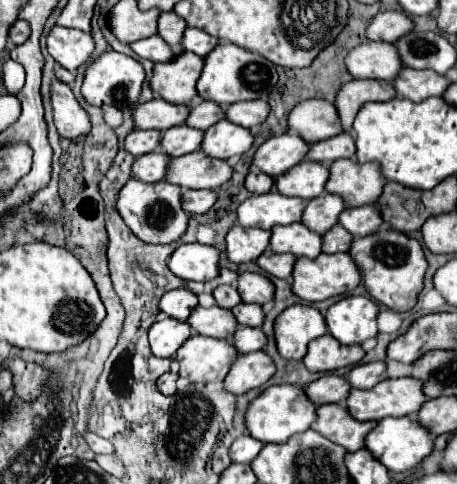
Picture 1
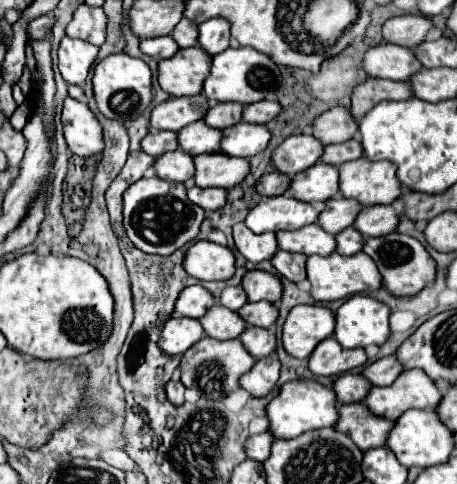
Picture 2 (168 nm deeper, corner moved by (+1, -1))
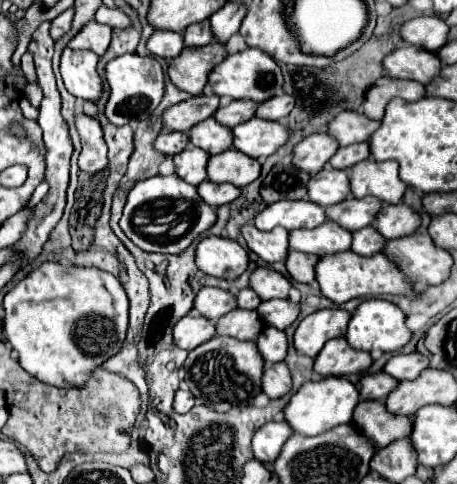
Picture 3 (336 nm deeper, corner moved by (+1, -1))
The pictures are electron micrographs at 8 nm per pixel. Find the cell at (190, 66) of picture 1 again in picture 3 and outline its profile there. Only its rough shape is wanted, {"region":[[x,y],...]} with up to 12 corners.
{"region":[[221,42],[185,48],[169,62],[171,82],[201,94],[227,58]]}

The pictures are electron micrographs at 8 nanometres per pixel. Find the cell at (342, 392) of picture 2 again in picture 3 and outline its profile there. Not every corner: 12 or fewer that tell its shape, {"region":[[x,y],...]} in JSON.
{"region":[[387,372],[361,378],[363,400],[385,400],[399,380]]}

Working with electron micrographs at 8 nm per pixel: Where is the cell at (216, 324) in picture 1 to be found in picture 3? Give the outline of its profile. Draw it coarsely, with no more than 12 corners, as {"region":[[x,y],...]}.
{"region":[[231,310],[217,334],[257,340],[265,324],[255,310]]}

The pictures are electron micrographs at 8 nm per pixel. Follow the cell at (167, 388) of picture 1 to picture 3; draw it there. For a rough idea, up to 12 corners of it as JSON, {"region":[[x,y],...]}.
{"region":[[189,390],[175,394],[173,408],[187,414],[193,408],[193,394]]}

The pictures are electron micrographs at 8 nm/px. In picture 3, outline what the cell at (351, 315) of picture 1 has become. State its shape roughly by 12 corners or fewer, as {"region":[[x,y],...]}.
{"region":[[369,298],[353,312],[355,350],[397,352],[411,340],[399,306]]}

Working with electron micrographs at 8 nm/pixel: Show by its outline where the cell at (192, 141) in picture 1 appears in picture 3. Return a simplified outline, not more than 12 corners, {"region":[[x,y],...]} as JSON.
{"region":[[213,118],[191,128],[191,144],[221,154],[233,130]]}

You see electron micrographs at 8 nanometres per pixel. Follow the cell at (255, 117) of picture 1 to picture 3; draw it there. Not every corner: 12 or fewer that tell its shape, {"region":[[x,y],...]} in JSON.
{"region":[[289,94],[259,104],[257,118],[283,120],[295,106]]}

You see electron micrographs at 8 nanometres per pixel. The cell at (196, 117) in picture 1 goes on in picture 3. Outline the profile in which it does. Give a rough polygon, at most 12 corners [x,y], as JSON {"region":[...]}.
{"region":[[233,100],[215,112],[227,128],[255,116],[253,100]]}

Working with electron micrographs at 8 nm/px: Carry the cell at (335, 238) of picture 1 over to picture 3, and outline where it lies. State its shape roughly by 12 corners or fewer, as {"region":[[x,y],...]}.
{"region":[[375,226],[353,232],[353,252],[371,256],[385,248]]}

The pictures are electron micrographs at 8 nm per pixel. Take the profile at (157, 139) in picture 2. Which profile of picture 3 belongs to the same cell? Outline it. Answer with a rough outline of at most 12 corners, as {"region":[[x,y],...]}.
{"region":[[163,130],[155,148],[165,156],[175,156],[189,146],[183,132]]}

